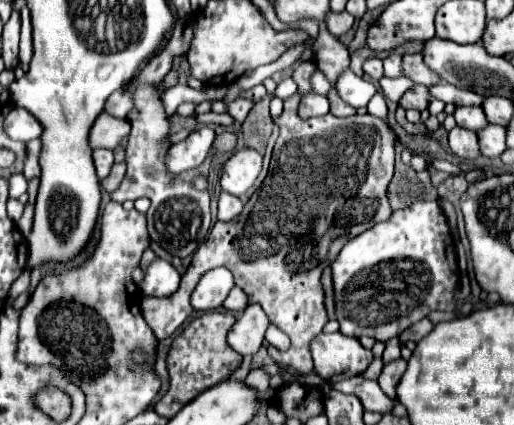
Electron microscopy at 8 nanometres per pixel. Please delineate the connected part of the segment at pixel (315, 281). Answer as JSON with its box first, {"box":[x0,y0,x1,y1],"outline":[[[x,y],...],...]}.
{"box":[142,59,396,374],"outline":[[[313,59],[301,61],[292,75],[299,86],[296,96],[284,100],[284,112],[272,118],[280,128],[280,136],[262,186],[244,204],[240,216],[214,224],[206,242],[194,252],[192,264],[174,296],[148,296],[142,300],[142,316],[158,340],[172,336],[192,314],[188,296],[200,276],[206,270],[224,266],[234,274],[236,286],[246,292],[248,304],[260,304],[270,322],[290,336],[290,350],[272,350],[270,356],[300,374],[312,372],[310,342],[328,322],[320,284],[322,270],[350,238],[356,238],[392,214],[386,190],[392,180],[396,142],[388,124],[370,114],[348,118],[326,114],[302,120],[298,116],[298,96],[312,90],[308,78],[317,66]]]}

